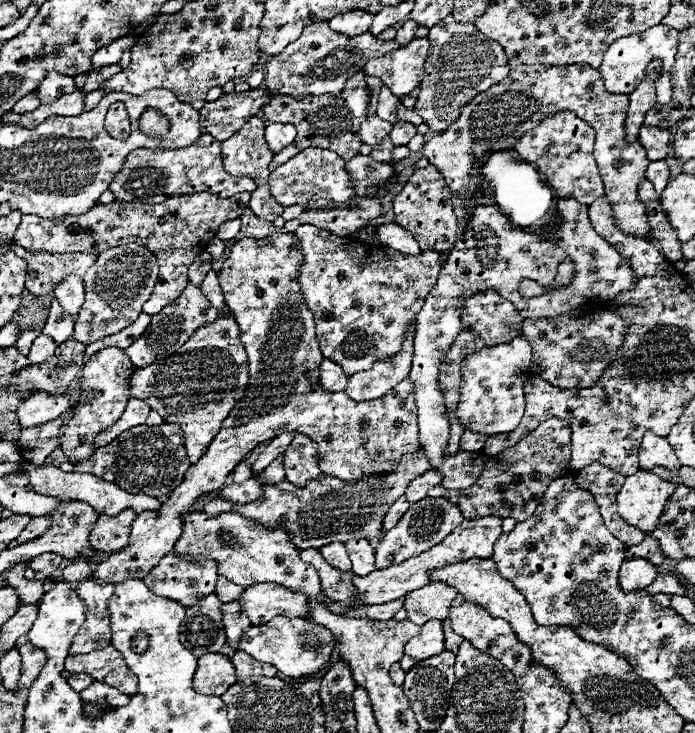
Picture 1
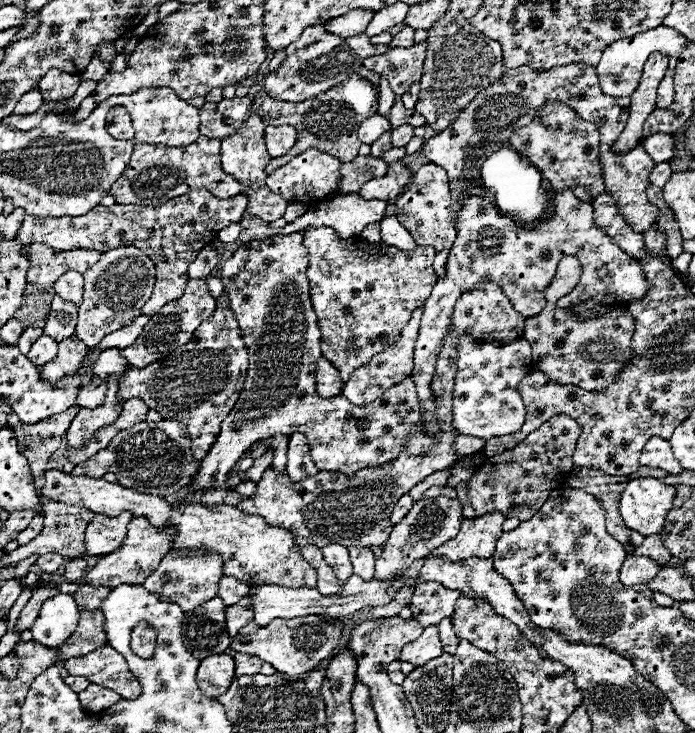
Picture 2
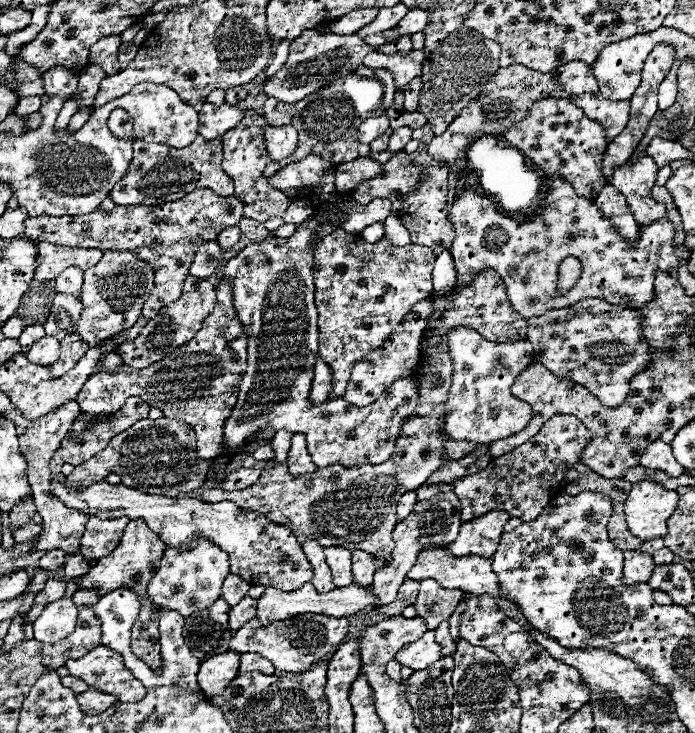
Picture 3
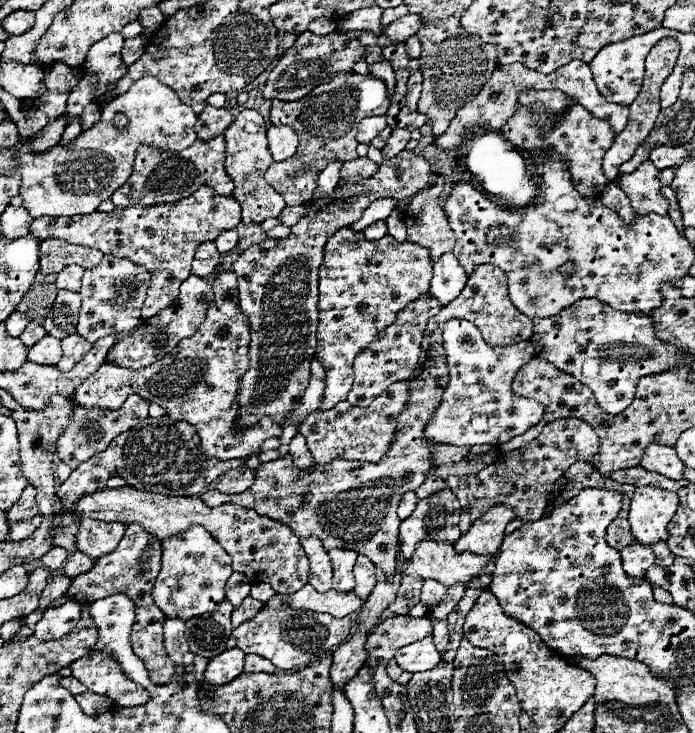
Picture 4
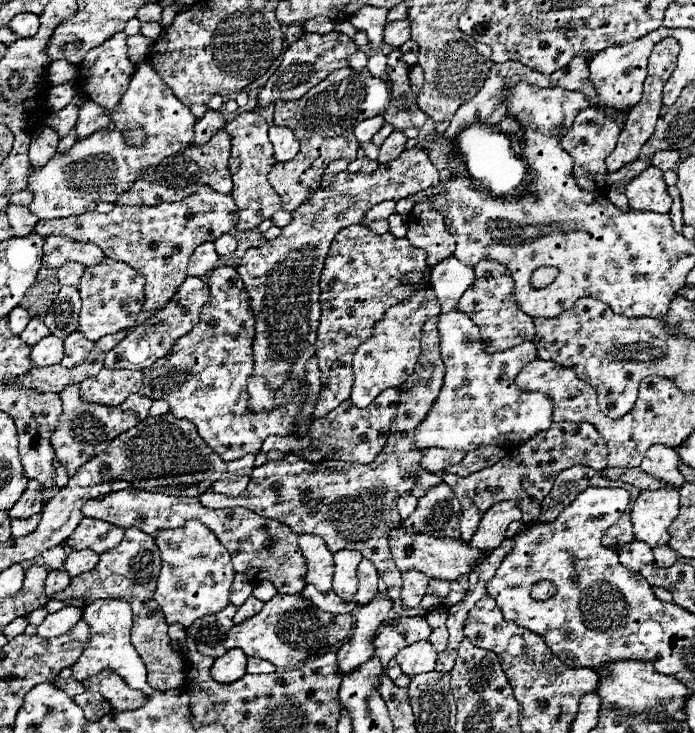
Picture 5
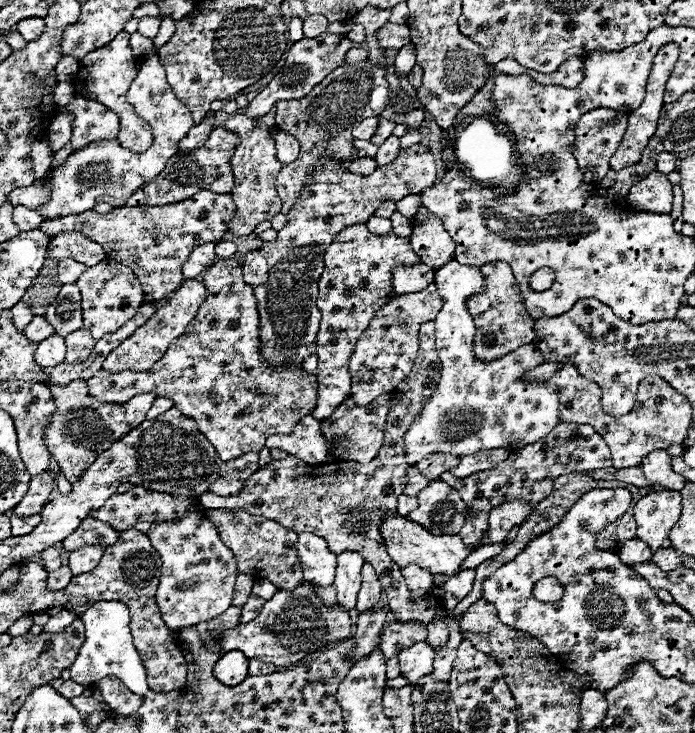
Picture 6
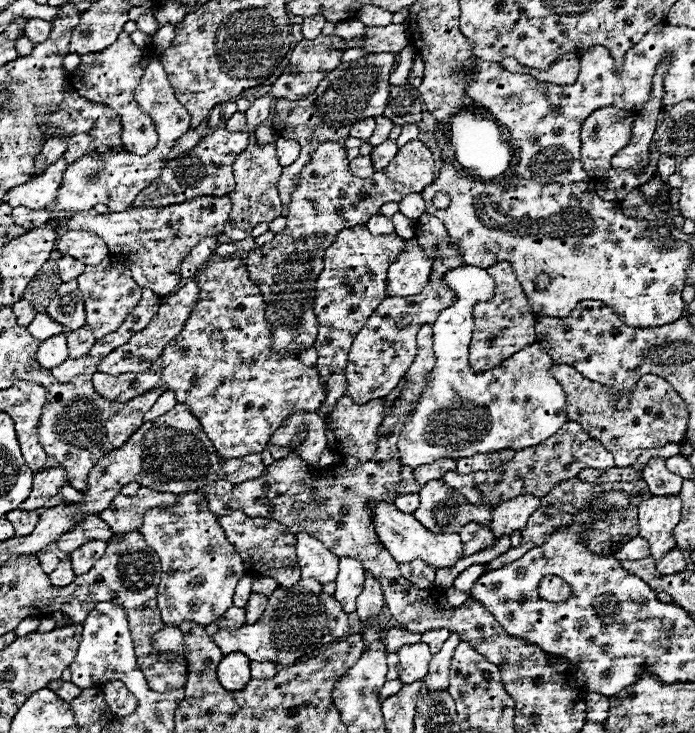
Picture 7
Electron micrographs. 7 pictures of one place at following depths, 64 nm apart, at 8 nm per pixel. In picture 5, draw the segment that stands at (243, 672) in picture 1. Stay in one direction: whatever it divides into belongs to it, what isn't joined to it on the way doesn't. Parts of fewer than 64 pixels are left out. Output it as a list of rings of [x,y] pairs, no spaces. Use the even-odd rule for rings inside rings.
[[[248,658],[248,674],[272,674],[272,672],[276,672],[274,664],[258,658]]]

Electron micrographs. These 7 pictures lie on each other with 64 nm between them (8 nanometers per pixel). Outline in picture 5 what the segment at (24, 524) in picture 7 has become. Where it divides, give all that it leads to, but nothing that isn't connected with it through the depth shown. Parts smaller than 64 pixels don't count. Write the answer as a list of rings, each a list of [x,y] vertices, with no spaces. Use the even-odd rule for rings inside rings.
[[[36,514],[36,516],[30,516],[30,518],[26,518],[26,520],[12,520],[12,536],[14,538],[20,538],[20,536],[28,536],[30,532],[34,532],[34,528],[38,526],[38,522],[40,522],[40,514]]]

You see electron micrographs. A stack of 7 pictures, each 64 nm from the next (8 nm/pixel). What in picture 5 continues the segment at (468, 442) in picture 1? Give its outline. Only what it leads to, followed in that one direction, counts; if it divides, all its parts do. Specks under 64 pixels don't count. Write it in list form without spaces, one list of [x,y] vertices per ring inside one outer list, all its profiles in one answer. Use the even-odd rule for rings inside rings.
[[[432,448],[422,456],[422,470],[430,474],[438,474],[450,464],[458,464],[464,458],[464,452],[446,452],[442,448]]]

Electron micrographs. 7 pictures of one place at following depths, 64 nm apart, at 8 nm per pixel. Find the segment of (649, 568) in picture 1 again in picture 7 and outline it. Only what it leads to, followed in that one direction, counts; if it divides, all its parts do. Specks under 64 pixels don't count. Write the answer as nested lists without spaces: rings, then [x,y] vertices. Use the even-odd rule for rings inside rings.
[[[636,536],[636,538],[628,540],[618,552],[614,552],[614,556],[616,556],[618,560],[642,560],[642,558],[648,558],[648,556],[650,556],[648,540]]]

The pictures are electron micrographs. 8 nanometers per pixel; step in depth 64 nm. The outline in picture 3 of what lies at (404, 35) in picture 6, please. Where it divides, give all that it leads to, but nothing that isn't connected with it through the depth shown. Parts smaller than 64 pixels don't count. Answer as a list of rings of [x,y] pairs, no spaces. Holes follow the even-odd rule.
[[[410,10],[410,12],[394,26],[396,34],[398,34],[398,36],[404,36],[404,34],[412,36],[412,34],[416,34],[416,32],[422,32],[422,30],[426,28],[426,24],[428,24],[428,14],[430,14],[430,12],[426,12],[426,10]]]

